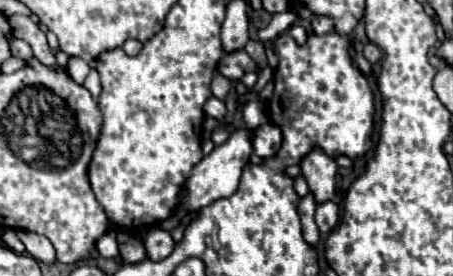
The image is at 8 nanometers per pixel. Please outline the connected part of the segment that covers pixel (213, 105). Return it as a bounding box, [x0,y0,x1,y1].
[203,97,227,125]

